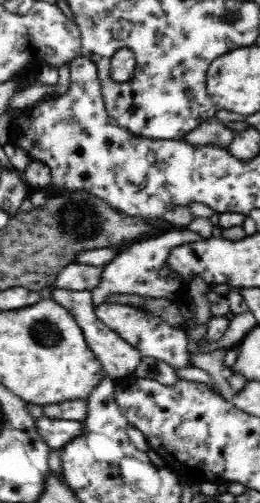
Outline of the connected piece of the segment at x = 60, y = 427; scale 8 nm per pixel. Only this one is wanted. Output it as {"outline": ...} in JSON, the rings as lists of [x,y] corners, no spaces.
{"outline":[[[46,416],[35,418],[36,429],[50,449],[57,450],[83,432],[81,421],[52,419]]]}

